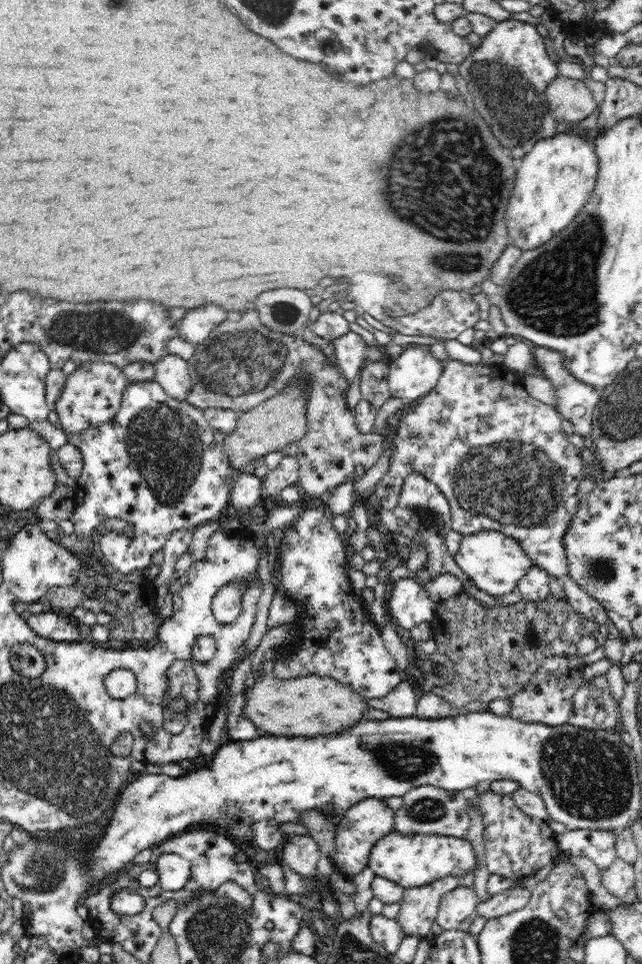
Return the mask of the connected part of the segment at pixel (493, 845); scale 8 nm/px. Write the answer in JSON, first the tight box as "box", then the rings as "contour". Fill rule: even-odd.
{"box":[470,785,561,881],"contour":[[[484,785],[479,786],[477,789],[476,797],[470,800],[470,804],[477,802],[483,814],[485,858],[488,871],[491,874],[497,874],[512,881],[522,881],[524,878],[534,876],[538,870],[545,866],[556,864],[556,861],[560,859],[561,855],[557,849],[556,834],[550,829],[548,821],[524,814],[515,805],[509,794],[498,796],[490,792]]]}

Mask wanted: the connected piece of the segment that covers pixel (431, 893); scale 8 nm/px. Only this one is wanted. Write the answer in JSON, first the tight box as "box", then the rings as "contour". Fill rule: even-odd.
{"box":[396,870,474,937],"contour":[[[468,870],[466,874],[460,876],[444,876],[432,884],[406,889],[402,900],[402,910],[396,921],[401,925],[405,935],[429,937],[442,896],[456,886],[473,885],[474,881],[473,870]]]}

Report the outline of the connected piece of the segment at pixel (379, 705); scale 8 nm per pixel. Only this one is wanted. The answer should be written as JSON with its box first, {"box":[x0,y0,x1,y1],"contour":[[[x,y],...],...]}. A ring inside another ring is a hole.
{"box":[362,683,418,718],"contour":[[[406,683],[398,684],[388,696],[382,698],[362,698],[365,706],[372,706],[376,710],[387,712],[390,717],[408,718],[416,714],[418,696],[412,691],[412,686]]]}

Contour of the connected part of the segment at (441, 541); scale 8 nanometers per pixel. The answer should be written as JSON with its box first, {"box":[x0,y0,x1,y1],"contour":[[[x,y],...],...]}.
{"box":[393,471,464,578],"contour":[[[412,471],[402,484],[398,506],[393,510],[393,513],[398,519],[401,534],[418,542],[427,550],[425,566],[436,570],[440,575],[450,572],[456,578],[464,578],[464,571],[460,570],[460,567],[454,564],[450,558],[446,558],[447,546],[445,540],[446,536],[452,531],[452,515],[449,502],[436,484]]]}

